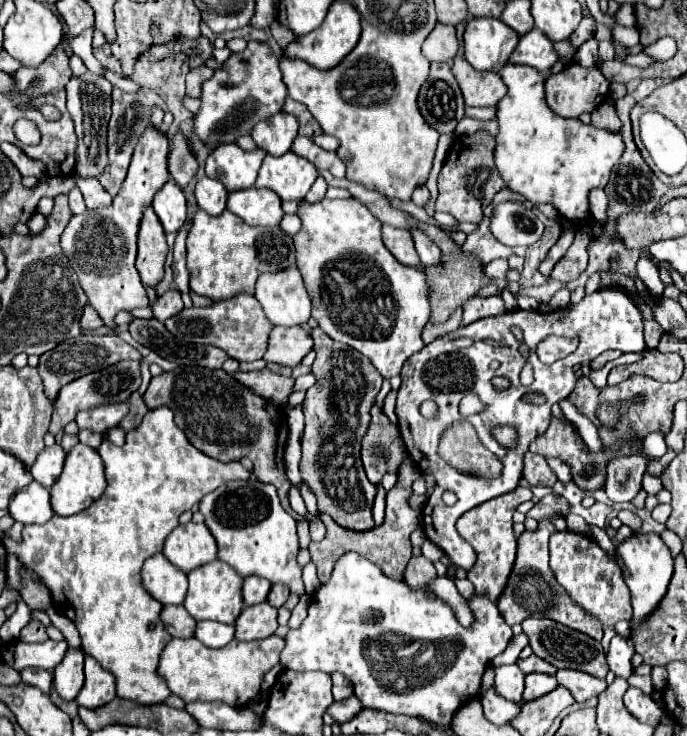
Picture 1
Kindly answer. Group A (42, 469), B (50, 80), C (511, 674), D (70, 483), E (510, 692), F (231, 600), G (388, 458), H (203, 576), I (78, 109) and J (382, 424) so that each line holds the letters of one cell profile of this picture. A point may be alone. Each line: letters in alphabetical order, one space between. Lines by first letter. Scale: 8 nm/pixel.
A
B
C E
D
F H
G J
I

